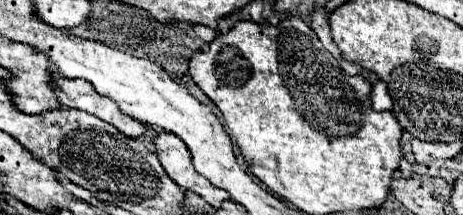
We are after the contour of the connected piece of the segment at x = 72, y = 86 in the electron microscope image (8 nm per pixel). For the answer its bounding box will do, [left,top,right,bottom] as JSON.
[52,74,146,138]

